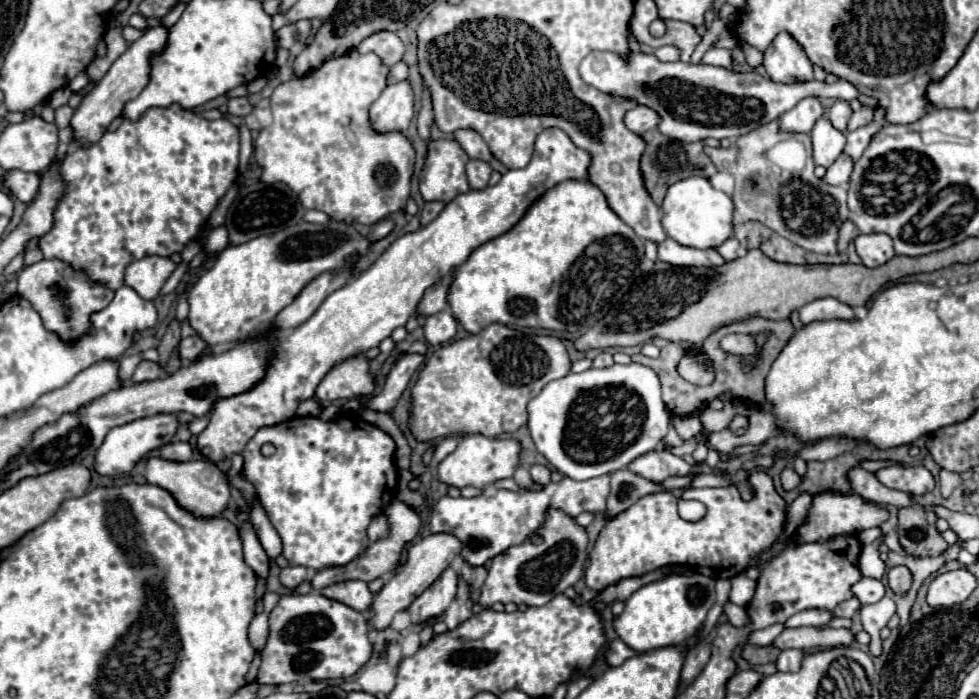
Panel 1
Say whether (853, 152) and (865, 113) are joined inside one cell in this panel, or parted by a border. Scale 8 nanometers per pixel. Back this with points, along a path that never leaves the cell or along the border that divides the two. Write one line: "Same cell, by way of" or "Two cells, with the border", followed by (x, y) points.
Two cells, with the border (847, 132), (853, 132), (856, 128), (861, 128), (862, 126), (869, 124), (873, 120), (875, 112)

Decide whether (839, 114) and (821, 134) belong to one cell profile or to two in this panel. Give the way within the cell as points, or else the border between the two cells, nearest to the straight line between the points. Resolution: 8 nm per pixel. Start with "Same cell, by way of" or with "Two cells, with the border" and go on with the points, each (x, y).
Two cells, with the border (826, 114), (827, 117), (830, 119), (830, 122), (834, 125), (834, 128), (837, 128), (840, 132), (845, 133)

